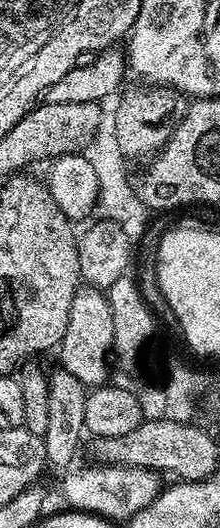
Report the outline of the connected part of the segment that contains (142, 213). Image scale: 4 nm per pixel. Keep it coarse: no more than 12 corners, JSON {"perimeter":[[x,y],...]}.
{"perimeter":[[113,93],[99,103],[97,135],[83,150],[100,207],[137,244],[151,212],[127,178]]}

